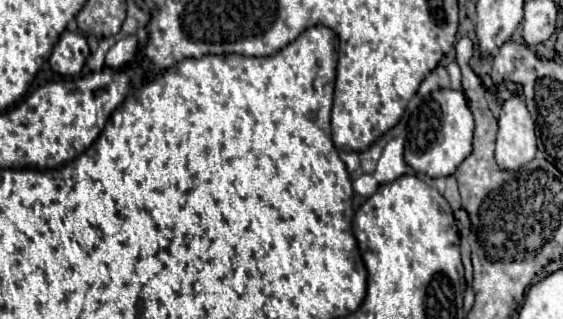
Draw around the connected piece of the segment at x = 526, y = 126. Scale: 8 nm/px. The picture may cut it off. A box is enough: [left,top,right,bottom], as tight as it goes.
[496,95,536,169]

